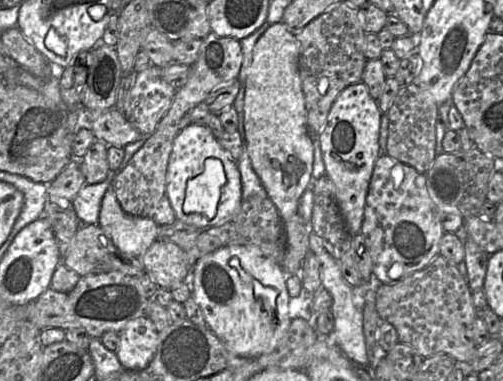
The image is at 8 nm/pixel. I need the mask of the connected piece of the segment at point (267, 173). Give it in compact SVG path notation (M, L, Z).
M284 22L270 24L253 49L253 58L245 80L245 106L238 114L238 132L242 147L249 153L253 169L268 197L276 205L283 223L298 213L301 196L311 187L314 162L314 134L307 123L305 97L299 73L300 43Z

